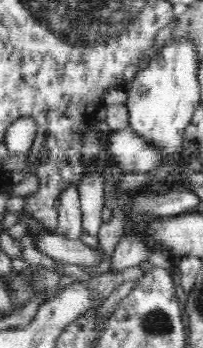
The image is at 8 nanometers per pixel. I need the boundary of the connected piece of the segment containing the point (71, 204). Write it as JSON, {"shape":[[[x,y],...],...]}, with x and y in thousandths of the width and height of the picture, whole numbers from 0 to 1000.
{"shape":[[[379,526],[335,529],[291,555],[286,649],[276,675],[389,690],[404,670],[404,603]]]}

